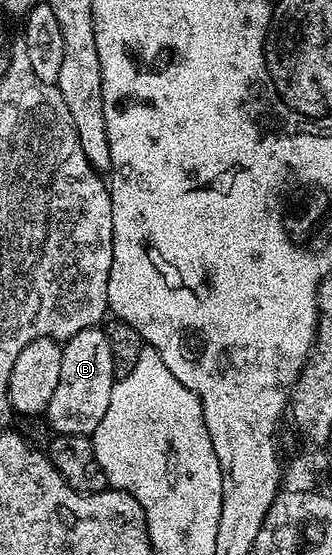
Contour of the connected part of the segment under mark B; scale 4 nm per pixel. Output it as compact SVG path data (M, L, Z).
M97 325L87 327L78 333L74 333L63 344L61 349L62 369L58 378L58 385L55 386L54 397L50 397L50 405L46 412L48 426L58 435L86 435L92 436L102 422L106 414L106 405L110 405L110 393L112 384L118 376L114 369L114 357L110 357L110 341L106 341L104 327Z

